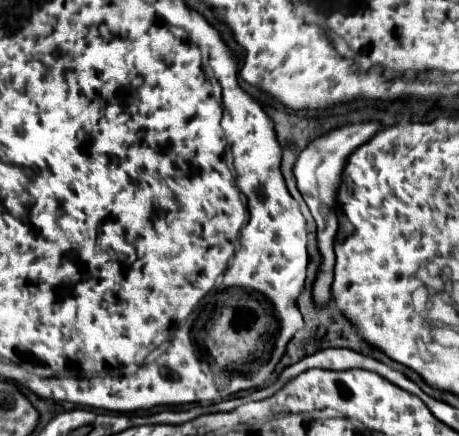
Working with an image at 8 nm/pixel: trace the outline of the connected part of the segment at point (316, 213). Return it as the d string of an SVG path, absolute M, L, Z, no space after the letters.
M360 122L360 124L350 124L344 128L338 128L322 138L316 138L314 142L310 142L308 148L298 156L298 162L294 166L298 190L318 224L318 248L322 254L322 266L320 266L320 272L318 272L318 278L316 278L314 290L312 290L314 300L318 304L324 304L330 298L330 284L332 284L332 270L334 270L334 236L336 236L336 228L338 228L336 190L340 186L340 174L346 166L346 158L350 158L350 154L356 148L360 148L364 142L368 142L378 130L380 130L378 122Z

